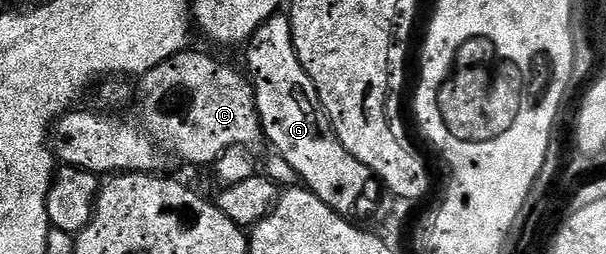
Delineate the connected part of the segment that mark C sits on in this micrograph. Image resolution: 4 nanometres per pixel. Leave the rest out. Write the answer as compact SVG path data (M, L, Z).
M185 50L176 56L171 56L166 62L162 62L158 66L154 66L149 72L145 72L138 84L138 95L135 97L134 103L131 105L129 116L116 116L120 114L104 114L108 116L99 116L96 112L76 112L77 110L69 110L52 125L50 129L50 147L54 153L55 159L61 165L70 168L81 168L87 172L97 174L119 174L122 172L146 172L149 174L159 173L164 170L171 156L177 156L180 160L185 160L188 164L207 164L211 165L220 156L223 155L228 148L245 148L250 144L261 143L262 129L260 126L260 115L256 109L256 94L253 85L247 79L243 80L234 69L228 64L223 64L220 60L215 60L212 56L207 56L204 52L192 52L193 50Z

